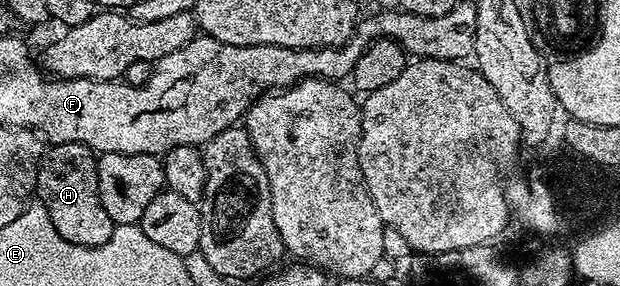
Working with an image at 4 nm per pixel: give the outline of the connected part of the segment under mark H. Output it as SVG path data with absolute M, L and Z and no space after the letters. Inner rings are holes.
M51 144L39 159L39 173L35 179L38 203L45 206L49 222L65 238L65 242L82 248L96 248L109 242L113 227L105 206L101 206L101 194L97 182L99 161L96 153L84 144Z

